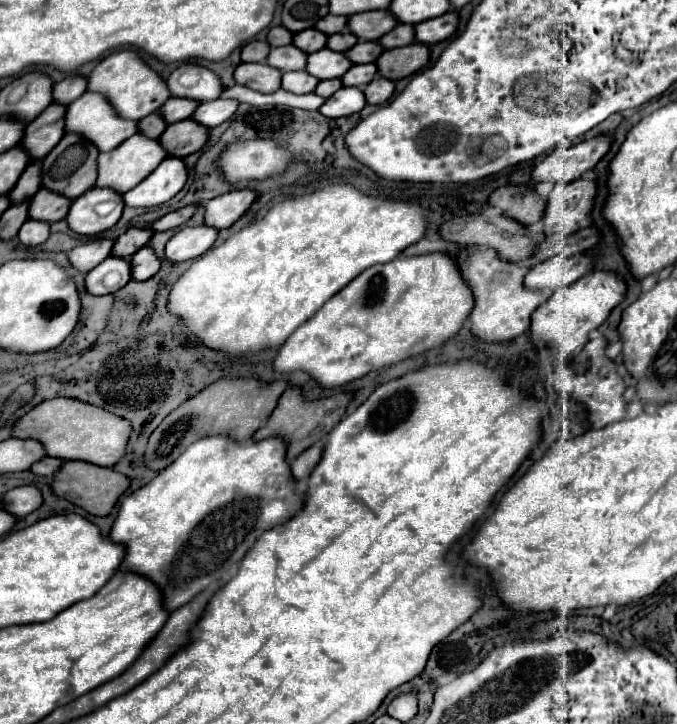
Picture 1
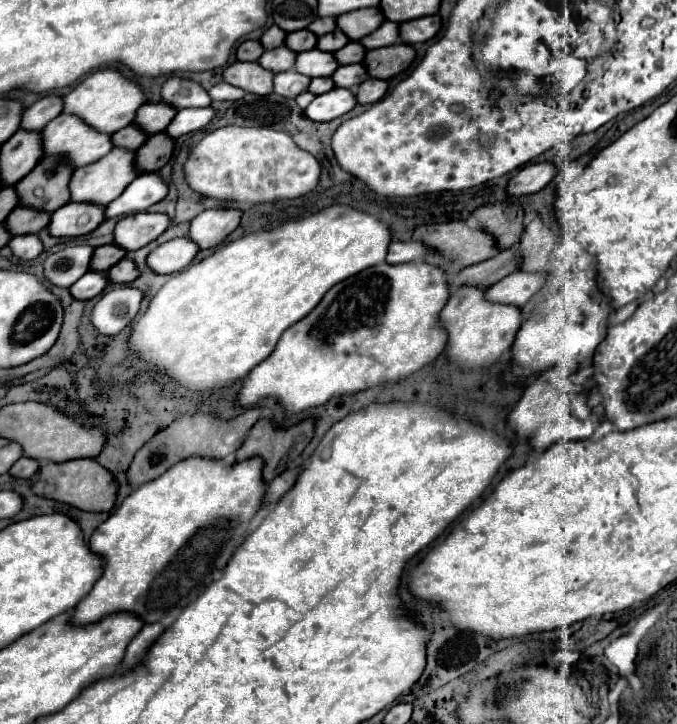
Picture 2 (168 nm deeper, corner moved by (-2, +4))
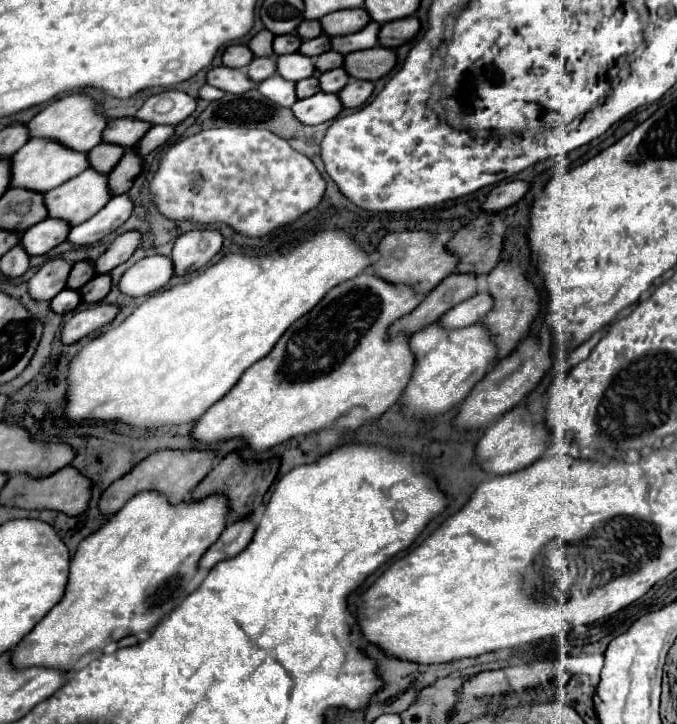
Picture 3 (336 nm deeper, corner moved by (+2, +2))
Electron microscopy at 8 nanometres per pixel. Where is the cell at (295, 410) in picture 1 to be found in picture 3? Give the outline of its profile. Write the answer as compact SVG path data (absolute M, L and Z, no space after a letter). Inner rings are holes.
M229 454L225 456L199 484L197 488L193 490L191 494L191 502L197 502L197 500L203 500L207 496L213 496L213 494L221 494L229 500L229 522L237 522L237 520L243 520L243 518L249 518L263 502L263 494L269 490L269 486L273 484L275 476L277 476L277 470L279 470L279 460L269 460L265 464L245 464L243 460L239 460L237 454Z

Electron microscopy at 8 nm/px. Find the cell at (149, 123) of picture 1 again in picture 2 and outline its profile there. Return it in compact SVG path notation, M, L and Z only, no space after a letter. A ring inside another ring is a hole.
M129 124L127 128L115 132L113 138L115 138L115 146L137 150L139 146L143 146L143 142L149 138L149 134L145 130L141 130L137 124Z

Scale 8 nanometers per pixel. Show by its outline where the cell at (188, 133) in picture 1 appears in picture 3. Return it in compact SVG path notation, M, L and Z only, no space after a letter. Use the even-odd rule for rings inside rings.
M129 150L129 152L123 154L119 164L109 174L109 192L111 192L111 196L125 194L131 188L135 176L141 172L141 162L143 160L135 154L135 150Z

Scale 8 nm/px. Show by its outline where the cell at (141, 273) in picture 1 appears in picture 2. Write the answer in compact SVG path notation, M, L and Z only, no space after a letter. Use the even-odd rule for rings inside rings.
M123 258L121 262L117 262L111 270L109 270L109 278L111 282L117 282L117 284L127 284L127 282L133 282L135 278L139 278L139 268L133 260L129 258Z

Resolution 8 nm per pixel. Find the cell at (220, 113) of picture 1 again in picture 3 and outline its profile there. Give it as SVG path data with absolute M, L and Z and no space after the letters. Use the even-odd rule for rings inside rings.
M151 126L151 132L147 132L137 144L135 144L135 152L139 152L139 156L147 156L149 152L157 150L159 146L163 146L169 136L173 134L173 126Z

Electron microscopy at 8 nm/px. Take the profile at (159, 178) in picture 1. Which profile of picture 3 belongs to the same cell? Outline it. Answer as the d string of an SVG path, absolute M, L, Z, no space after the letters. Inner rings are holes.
M127 194L123 196L113 196L103 210L99 210L93 218L89 218L87 222L73 226L69 230L67 240L75 246L89 246L95 244L99 240L103 240L107 234L115 232L133 212L133 202L129 200Z

